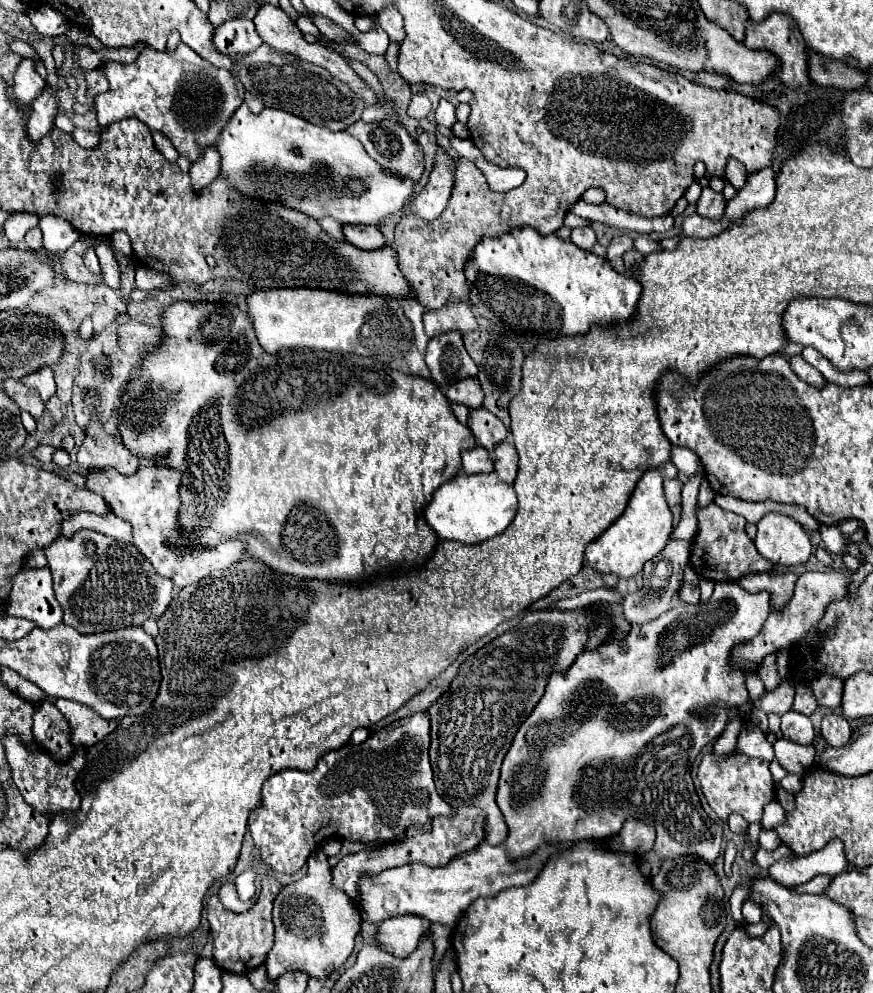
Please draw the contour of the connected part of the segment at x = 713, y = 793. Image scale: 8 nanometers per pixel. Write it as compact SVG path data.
M707 752L699 764L699 782L713 812L721 820L727 820L729 814L741 814L747 822L761 822L765 804L775 800L775 784L767 766L765 760L749 758L741 752L723 756Z

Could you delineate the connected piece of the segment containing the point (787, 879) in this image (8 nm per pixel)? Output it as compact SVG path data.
M835 838L823 850L811 852L807 856L781 858L769 868L769 874L781 886L797 888L819 874L839 876L847 872L847 868L849 868L849 860L845 856L843 842Z

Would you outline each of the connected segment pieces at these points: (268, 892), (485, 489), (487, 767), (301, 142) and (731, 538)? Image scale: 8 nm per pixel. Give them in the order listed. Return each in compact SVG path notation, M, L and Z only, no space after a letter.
M265 876L257 904L253 906L253 910L249 910L245 914L235 914L235 912L223 908L217 894L213 894L207 900L209 926L211 926L211 936L213 936L213 958L221 970L237 972L237 962L241 962L245 966L245 970L251 972L251 970L259 968L261 964L265 964L269 950L273 948L273 930L275 930L273 916L271 916L273 902L281 890L283 890L283 886L275 878Z
M495 472L491 474L457 474L445 482L433 500L423 508L425 522L441 540L453 540L461 544L481 544L493 536L499 536L513 520L517 510L517 496L513 486L501 482Z
M579 608L571 612L559 612L559 610L537 610L523 616L523 620L483 646L479 652L469 656L461 668L455 680L451 682L451 688L427 710L431 720L431 746L429 746L429 760L433 766L433 778L439 796L453 808L461 804L473 804L479 806L485 812L485 842L491 846L503 844L507 838L507 824L503 820L503 814L499 806L495 804L495 792L497 792L497 780L499 780L499 768L503 762L503 756L507 754L515 732L523 724L523 720L531 714L537 700L545 692L547 678L553 672L565 672L575 658L583 652L587 636L585 628L591 624L591 608Z
M243 102L221 130L217 146L221 154L221 176L233 188L245 196L281 202L315 220L331 216L341 224L379 224L381 218L401 210L413 196L413 180L395 176L381 168L369 158L363 144L347 132L331 132L279 108L263 108L259 114L253 114Z
M711 502L707 508L697 506L697 536L691 544L691 566L693 570L713 582L721 580L739 580L747 574L763 574L763 572L775 572L775 566L763 556L759 556L753 540L749 540L745 532L745 520L733 512L727 512L719 508L715 502Z

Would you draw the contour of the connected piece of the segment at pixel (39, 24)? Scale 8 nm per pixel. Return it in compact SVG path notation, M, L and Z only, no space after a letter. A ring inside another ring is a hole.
M43 4L29 8L27 14L29 14L33 26L35 26L41 34L45 34L45 36L53 36L53 38L55 38L55 36L63 36L63 34L71 28L69 22L67 22L67 18L65 18L61 12L53 10L53 8L47 8L47 6L43 6Z

